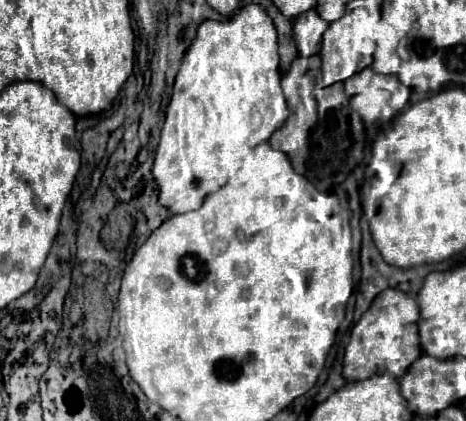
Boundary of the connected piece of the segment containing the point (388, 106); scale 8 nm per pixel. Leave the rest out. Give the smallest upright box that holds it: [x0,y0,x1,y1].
[344,68,411,122]

